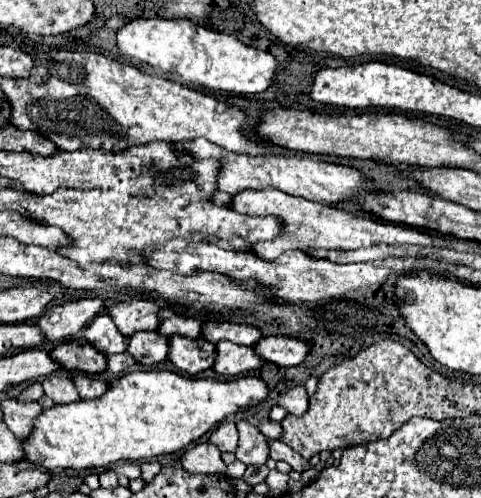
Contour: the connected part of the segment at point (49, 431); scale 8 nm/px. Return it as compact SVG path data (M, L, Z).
M130 372L118 380L118 384L110 384L104 398L96 400L78 400L74 404L54 404L44 410L34 424L32 436L24 442L26 460L34 462L40 468L50 472L62 468L106 468L118 460L148 460L162 454L172 454L184 450L188 444L196 442L204 434L212 432L224 418L240 412L242 408L256 406L264 402L270 394L270 388L264 380L256 376L236 378L236 380L214 380L200 378L192 380L180 376L176 372Z

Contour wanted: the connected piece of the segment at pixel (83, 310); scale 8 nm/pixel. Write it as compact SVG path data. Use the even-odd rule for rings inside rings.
M84 298L76 302L66 302L58 306L58 320L50 322L52 310L42 314L38 318L38 326L48 342L62 342L64 338L74 336L80 332L82 326L86 326L88 320L92 320L102 308L102 300L98 298Z

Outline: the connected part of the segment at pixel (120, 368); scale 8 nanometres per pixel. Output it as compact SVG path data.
M124 352L124 354L112 354L112 356L108 356L106 360L108 360L108 370L110 370L110 372L114 372L114 374L124 372L128 366L132 366L132 364L134 364L132 356L128 356L126 352Z

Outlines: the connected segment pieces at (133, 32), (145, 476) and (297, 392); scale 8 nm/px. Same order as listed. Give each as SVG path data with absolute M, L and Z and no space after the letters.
M138 18L116 32L116 42L124 56L150 64L158 76L180 82L182 86L191 89L201 87L236 94L256 94L270 86L276 70L276 60L272 54L246 46L234 36L208 30L188 18Z
M148 460L148 462L144 462L140 468L142 468L142 474L140 474L142 480L144 480L144 482L150 482L150 480L160 472L162 466L160 466L160 462L156 462L156 460Z
M296 386L278 398L278 404L294 416L304 416L308 410L308 394L304 386Z

